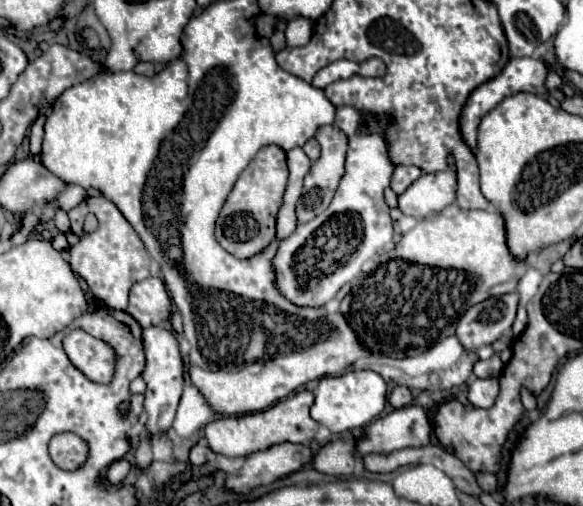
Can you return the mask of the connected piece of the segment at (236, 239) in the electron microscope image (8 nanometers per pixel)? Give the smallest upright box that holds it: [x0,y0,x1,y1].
[215,145,287,259]

